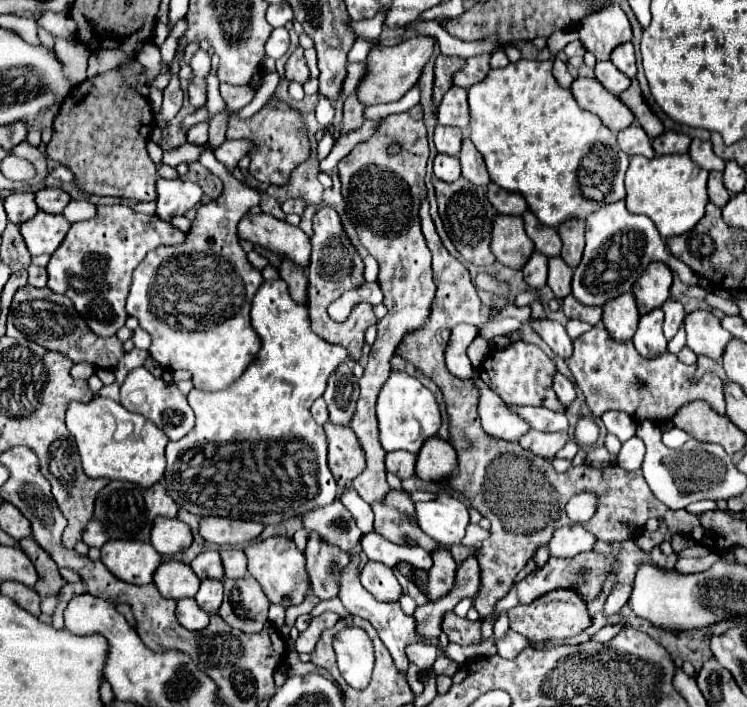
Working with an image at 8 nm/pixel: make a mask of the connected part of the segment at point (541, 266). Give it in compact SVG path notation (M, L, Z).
M533 252L529 262L523 266L523 274L525 282L533 290L541 290L543 286L547 286L547 258L541 252Z

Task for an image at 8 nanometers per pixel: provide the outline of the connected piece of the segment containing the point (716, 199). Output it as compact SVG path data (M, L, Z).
M709 172L709 184L707 184L707 190L709 190L709 200L723 208L727 202L729 202L729 192L727 188L723 186L723 174L721 172Z

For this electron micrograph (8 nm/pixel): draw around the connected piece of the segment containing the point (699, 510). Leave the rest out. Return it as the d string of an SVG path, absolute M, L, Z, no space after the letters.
M705 500L705 501L698 501L698 502L689 504L686 507L686 510L693 514L702 514L706 511L719 510L719 508L717 507L715 502L710 500Z

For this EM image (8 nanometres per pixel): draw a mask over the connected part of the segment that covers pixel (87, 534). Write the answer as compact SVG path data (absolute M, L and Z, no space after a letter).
M91 520L91 522L87 524L85 532L83 532L83 542L85 542L87 546L101 548L101 546L103 546L107 540L109 540L109 538L107 538L107 532L103 530L101 522L97 522L97 520Z

